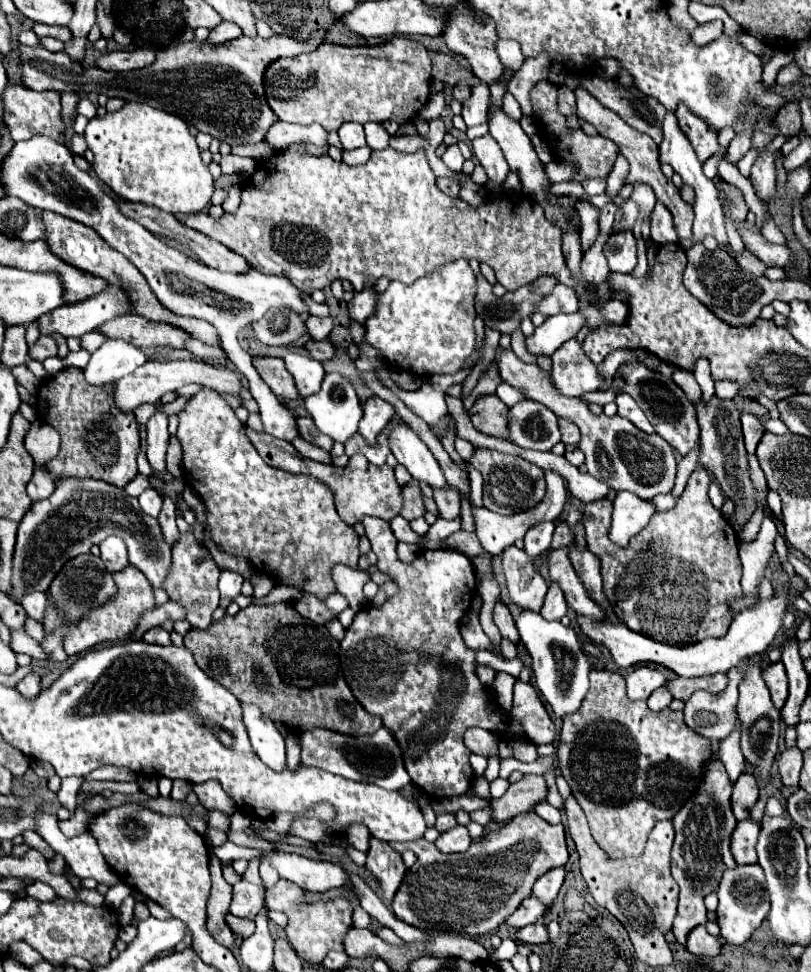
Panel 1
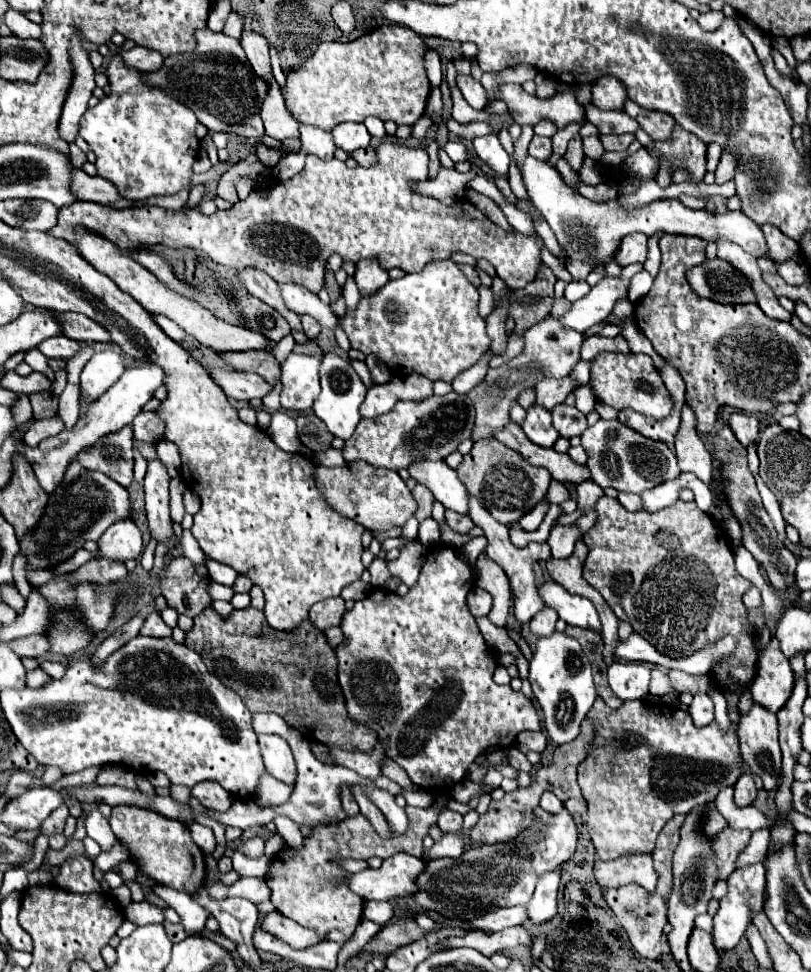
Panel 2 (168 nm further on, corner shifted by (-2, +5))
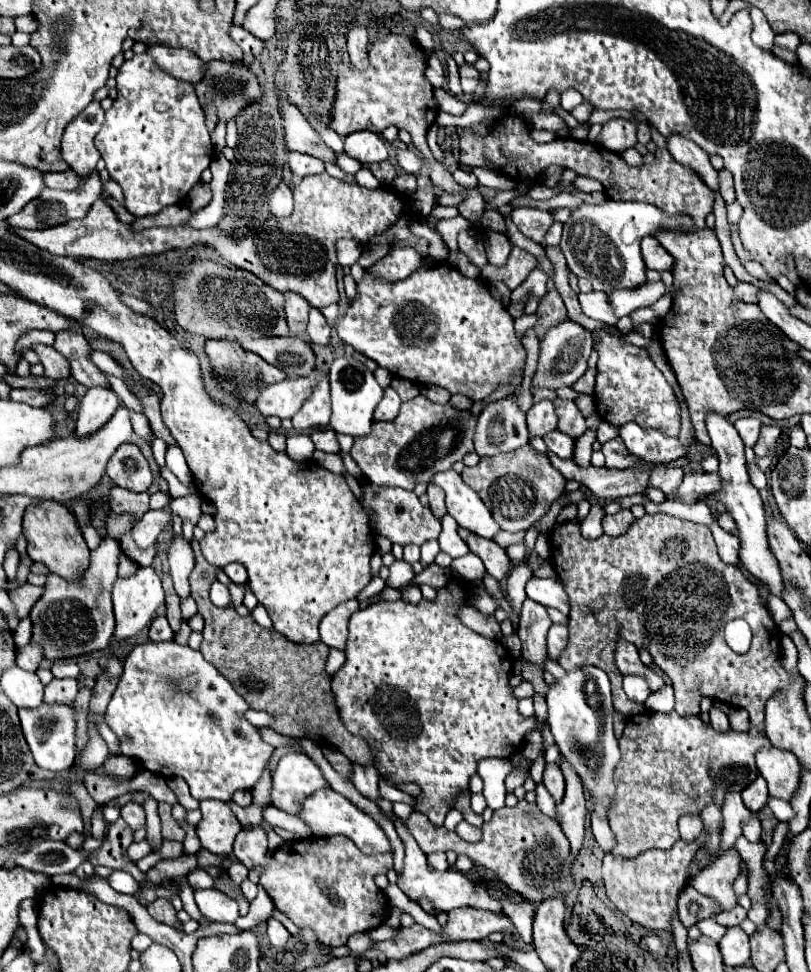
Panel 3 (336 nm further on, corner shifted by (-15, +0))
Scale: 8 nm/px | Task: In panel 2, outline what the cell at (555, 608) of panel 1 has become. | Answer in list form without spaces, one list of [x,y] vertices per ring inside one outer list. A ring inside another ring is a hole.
[[[546,606],[544,610],[540,610],[532,620],[530,620],[530,630],[532,634],[536,636],[548,636],[554,632],[554,626],[556,626],[556,620],[558,620],[558,612],[550,606]]]

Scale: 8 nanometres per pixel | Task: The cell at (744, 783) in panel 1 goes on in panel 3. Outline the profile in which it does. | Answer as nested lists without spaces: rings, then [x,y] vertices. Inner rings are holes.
[[[759,775],[751,785],[747,785],[743,791],[741,791],[741,797],[743,797],[743,803],[749,811],[757,813],[765,803],[767,803],[767,781]]]

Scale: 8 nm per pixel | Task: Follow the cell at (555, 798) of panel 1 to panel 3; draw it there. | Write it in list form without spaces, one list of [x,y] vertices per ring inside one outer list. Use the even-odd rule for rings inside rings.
[[[593,817],[591,819],[591,827],[593,827],[593,835],[597,839],[597,845],[603,849],[603,851],[611,851],[611,847],[615,847],[615,835],[613,831],[609,829],[607,821],[599,819],[599,817]]]

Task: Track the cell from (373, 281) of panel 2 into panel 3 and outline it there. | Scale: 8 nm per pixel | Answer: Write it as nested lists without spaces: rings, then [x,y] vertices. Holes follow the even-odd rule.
[[[403,247],[403,249],[391,249],[371,269],[375,269],[375,275],[383,279],[401,281],[407,279],[413,271],[417,271],[423,265],[423,261],[425,259],[419,255],[419,251],[411,251],[411,247]]]

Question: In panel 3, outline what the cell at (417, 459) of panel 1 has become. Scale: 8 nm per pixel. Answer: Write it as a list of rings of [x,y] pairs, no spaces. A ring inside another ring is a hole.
[[[453,469],[437,473],[431,483],[439,485],[447,493],[447,513],[457,521],[459,527],[485,539],[493,539],[501,531],[479,495],[463,483],[459,473]]]

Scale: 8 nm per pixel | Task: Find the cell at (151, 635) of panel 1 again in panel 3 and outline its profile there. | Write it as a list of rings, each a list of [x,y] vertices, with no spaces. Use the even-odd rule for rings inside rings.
[[[155,617],[151,627],[149,627],[149,639],[151,641],[171,641],[173,631],[167,623],[167,617]]]

